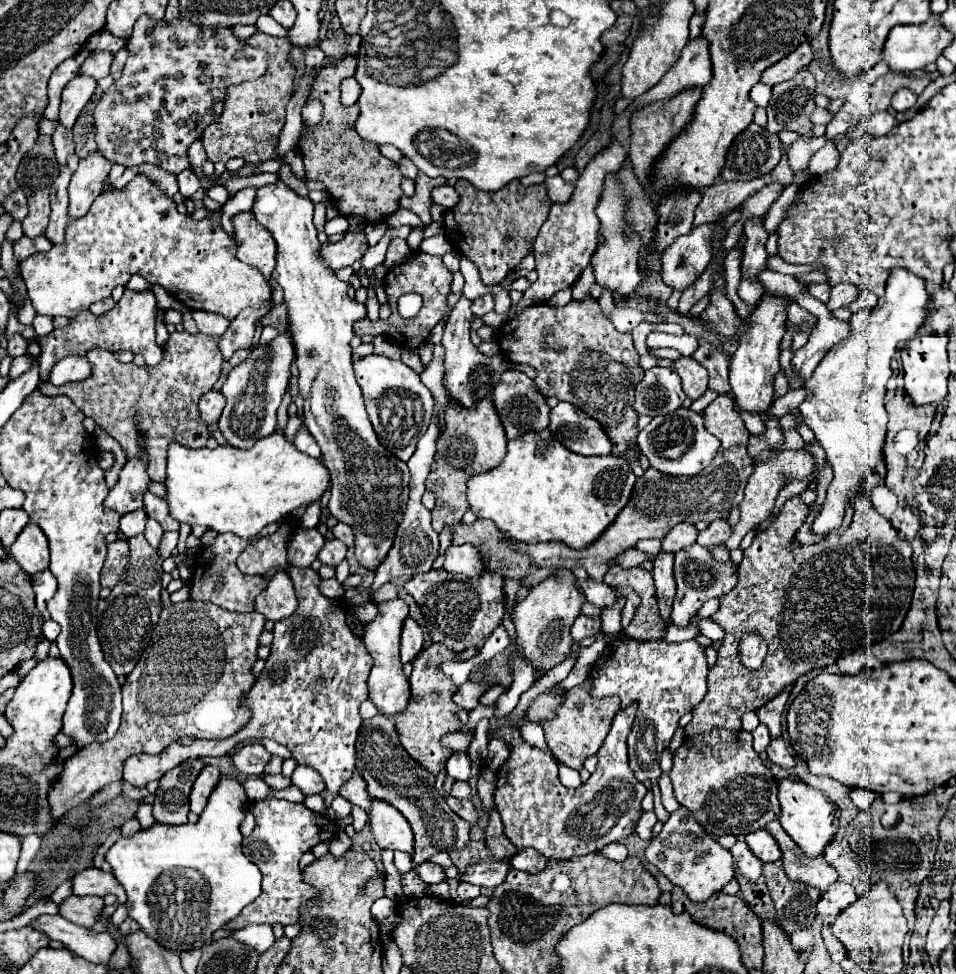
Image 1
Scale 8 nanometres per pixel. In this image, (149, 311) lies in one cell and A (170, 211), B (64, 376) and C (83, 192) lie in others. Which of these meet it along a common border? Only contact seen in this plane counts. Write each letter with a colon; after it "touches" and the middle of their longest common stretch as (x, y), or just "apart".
A: touches (79, 312)
B: touches (62, 359)
C: apart

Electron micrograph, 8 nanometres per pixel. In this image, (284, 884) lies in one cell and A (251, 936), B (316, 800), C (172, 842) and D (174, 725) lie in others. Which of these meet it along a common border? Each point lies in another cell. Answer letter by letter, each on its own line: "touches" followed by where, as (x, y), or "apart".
A: touches (254, 923)
B: touches (312, 810)
C: touches (260, 881)
D: apart

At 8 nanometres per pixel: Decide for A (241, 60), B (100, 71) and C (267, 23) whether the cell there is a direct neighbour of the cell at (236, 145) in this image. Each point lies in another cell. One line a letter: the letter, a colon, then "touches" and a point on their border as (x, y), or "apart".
A: touches (240, 83)
B: apart
C: touches (271, 34)

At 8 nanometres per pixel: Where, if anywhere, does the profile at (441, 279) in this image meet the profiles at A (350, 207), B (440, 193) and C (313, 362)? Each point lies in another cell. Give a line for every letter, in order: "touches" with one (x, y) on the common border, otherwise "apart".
A: apart
B: apart
C: touches (355, 321)

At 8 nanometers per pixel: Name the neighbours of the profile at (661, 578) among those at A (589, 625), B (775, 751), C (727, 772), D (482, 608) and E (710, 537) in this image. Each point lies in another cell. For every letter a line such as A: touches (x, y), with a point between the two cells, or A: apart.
A: apart
B: apart
C: apart
D: apart
E: apart

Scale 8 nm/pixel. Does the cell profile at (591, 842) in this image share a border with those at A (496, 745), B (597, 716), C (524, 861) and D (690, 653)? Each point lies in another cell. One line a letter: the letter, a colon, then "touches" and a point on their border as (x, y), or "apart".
A: touches (507, 747)
B: touches (607, 732)
C: touches (535, 851)
D: touches (626, 741)

